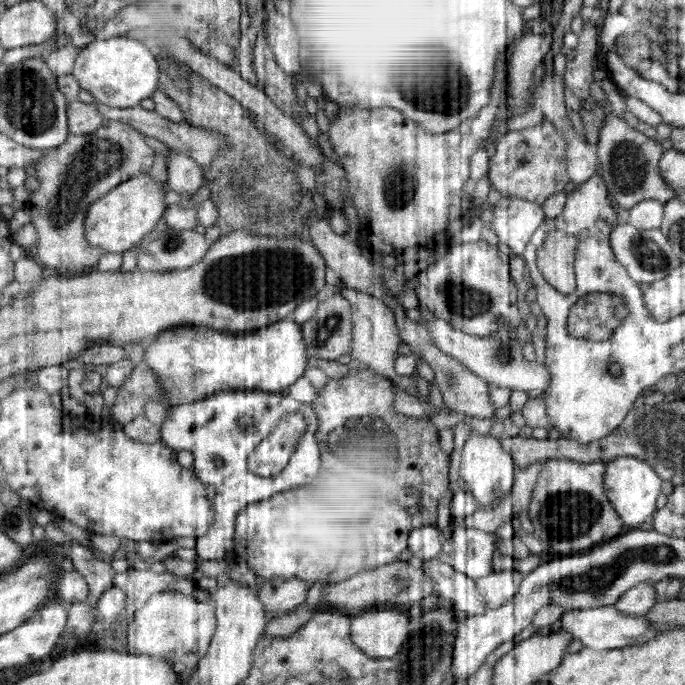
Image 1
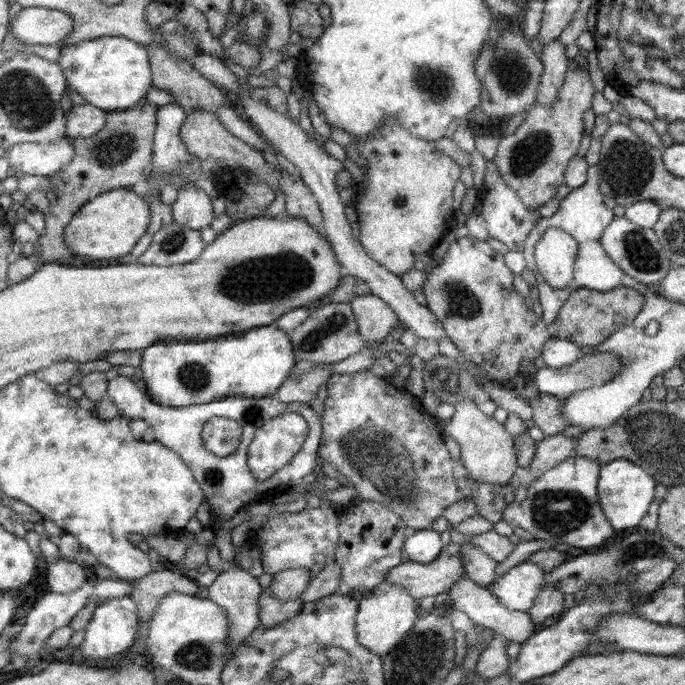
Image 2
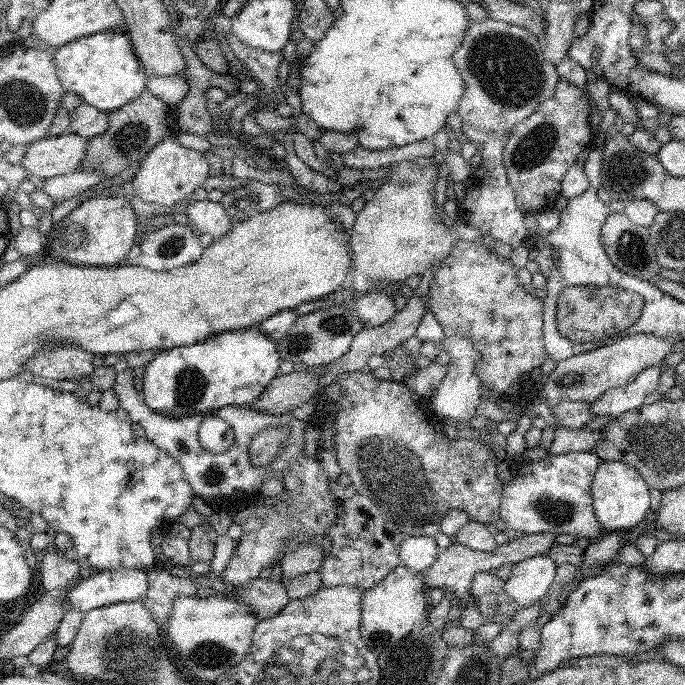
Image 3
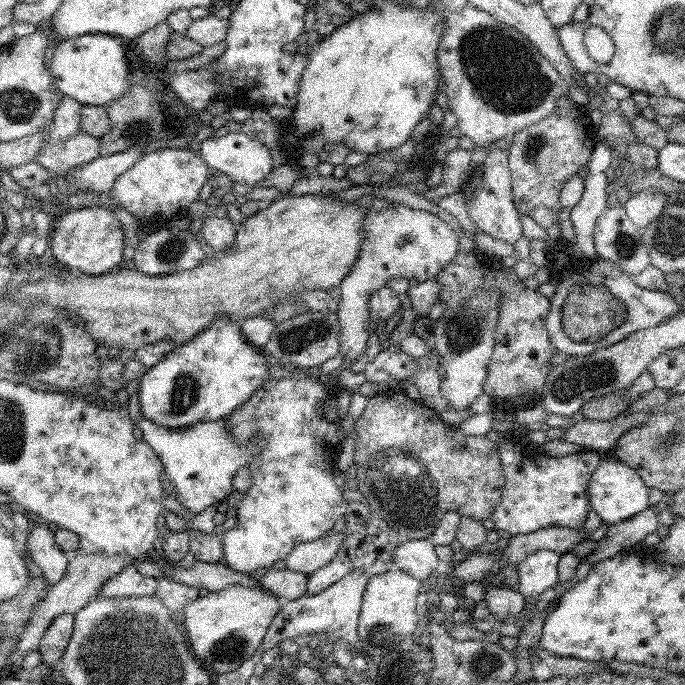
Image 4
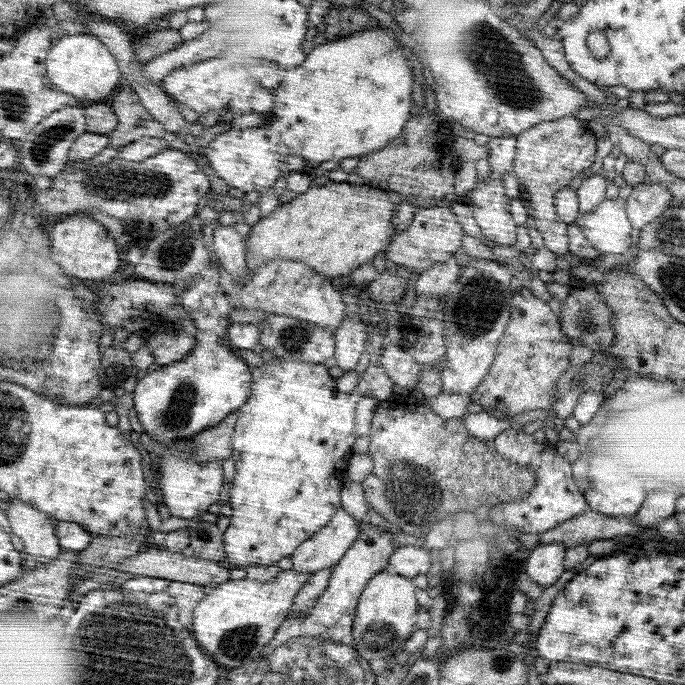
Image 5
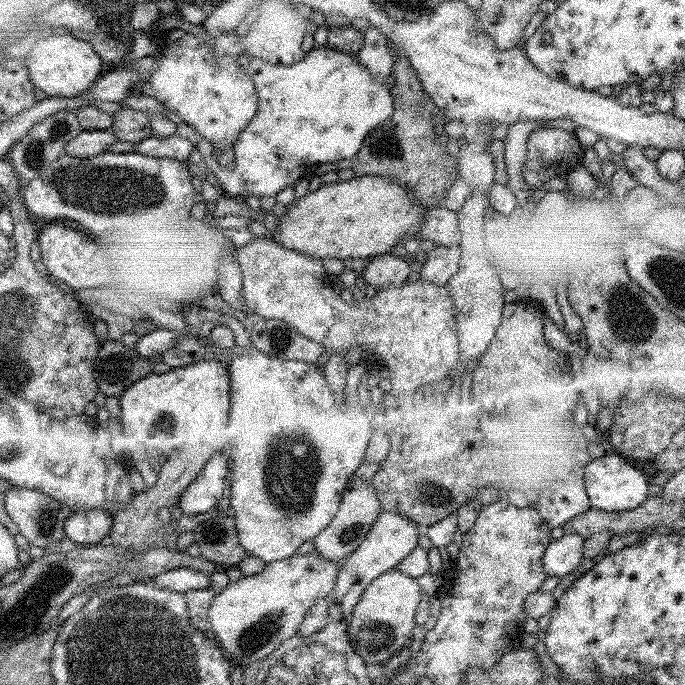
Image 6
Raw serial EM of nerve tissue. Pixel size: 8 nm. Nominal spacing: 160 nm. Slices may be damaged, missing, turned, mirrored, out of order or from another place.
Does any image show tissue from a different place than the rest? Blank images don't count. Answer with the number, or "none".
none

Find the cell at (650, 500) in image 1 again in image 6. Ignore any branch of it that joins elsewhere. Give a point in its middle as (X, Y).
(613, 487)

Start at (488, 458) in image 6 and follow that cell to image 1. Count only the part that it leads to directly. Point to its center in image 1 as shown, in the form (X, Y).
(359, 434)

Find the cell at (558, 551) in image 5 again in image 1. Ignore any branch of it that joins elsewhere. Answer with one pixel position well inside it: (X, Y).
(498, 589)

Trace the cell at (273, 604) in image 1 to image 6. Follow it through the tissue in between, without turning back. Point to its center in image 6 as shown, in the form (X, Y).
(341, 537)

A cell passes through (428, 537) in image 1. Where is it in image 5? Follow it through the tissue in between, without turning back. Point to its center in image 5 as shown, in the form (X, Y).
(411, 562)

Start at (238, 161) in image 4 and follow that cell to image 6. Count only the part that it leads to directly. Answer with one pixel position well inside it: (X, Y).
(319, 112)

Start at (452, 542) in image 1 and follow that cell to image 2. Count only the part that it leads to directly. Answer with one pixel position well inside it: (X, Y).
(478, 566)

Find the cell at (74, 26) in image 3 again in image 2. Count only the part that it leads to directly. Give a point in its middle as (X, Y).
(35, 26)

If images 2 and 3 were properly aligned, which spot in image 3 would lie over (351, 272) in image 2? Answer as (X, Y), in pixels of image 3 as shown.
(351, 272)

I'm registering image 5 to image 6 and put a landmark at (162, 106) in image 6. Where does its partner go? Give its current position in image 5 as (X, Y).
(170, 105)

